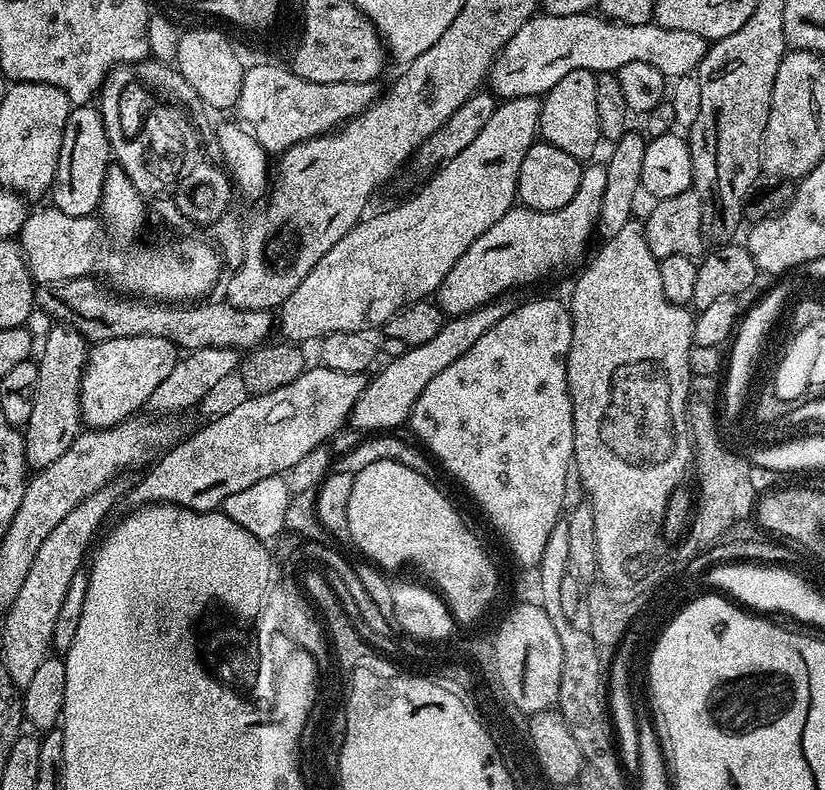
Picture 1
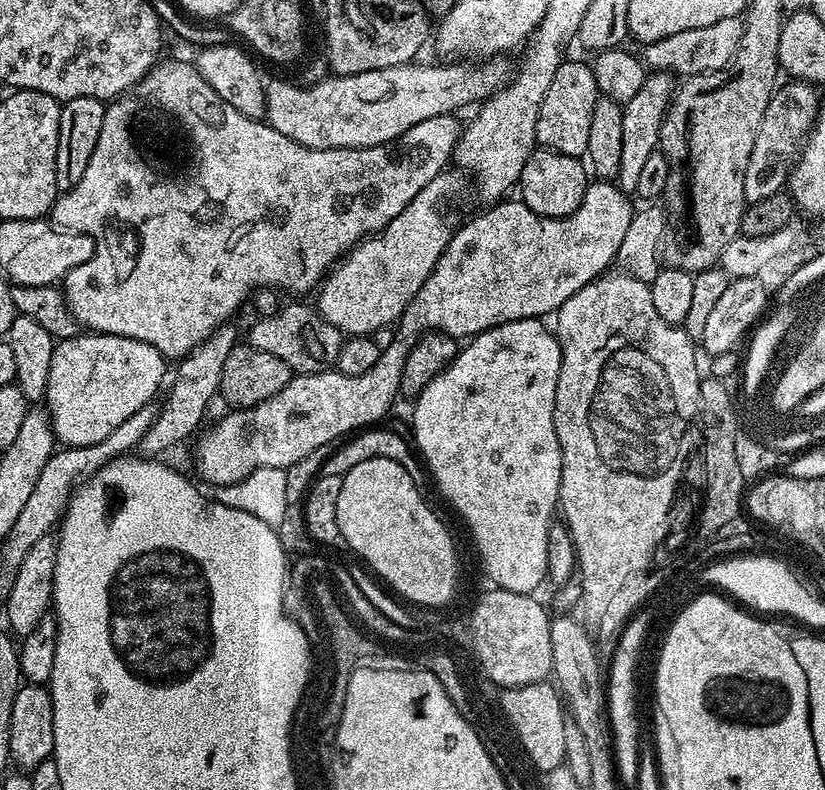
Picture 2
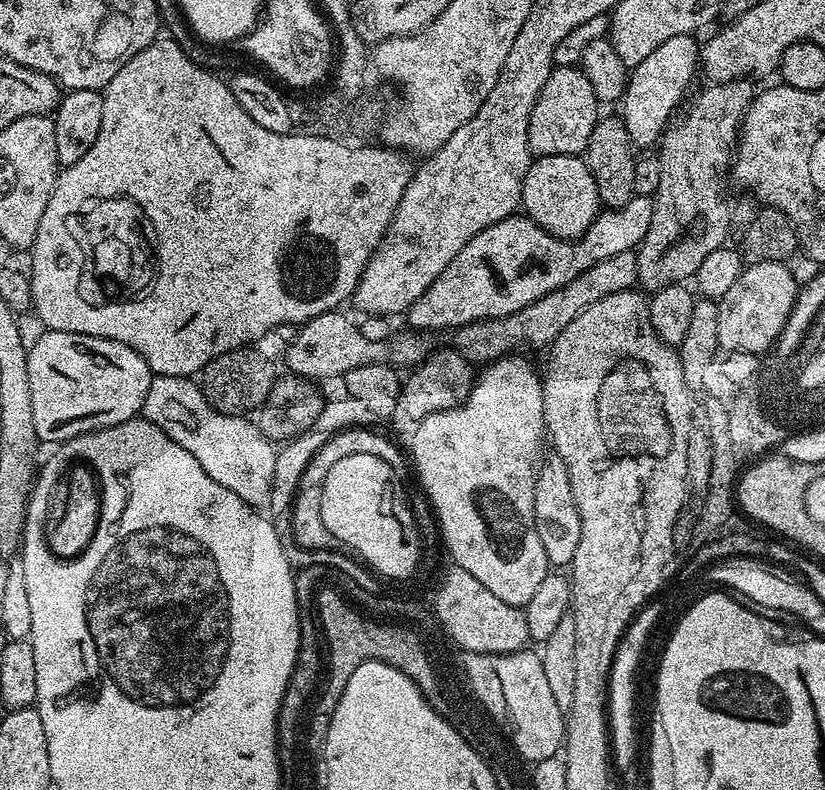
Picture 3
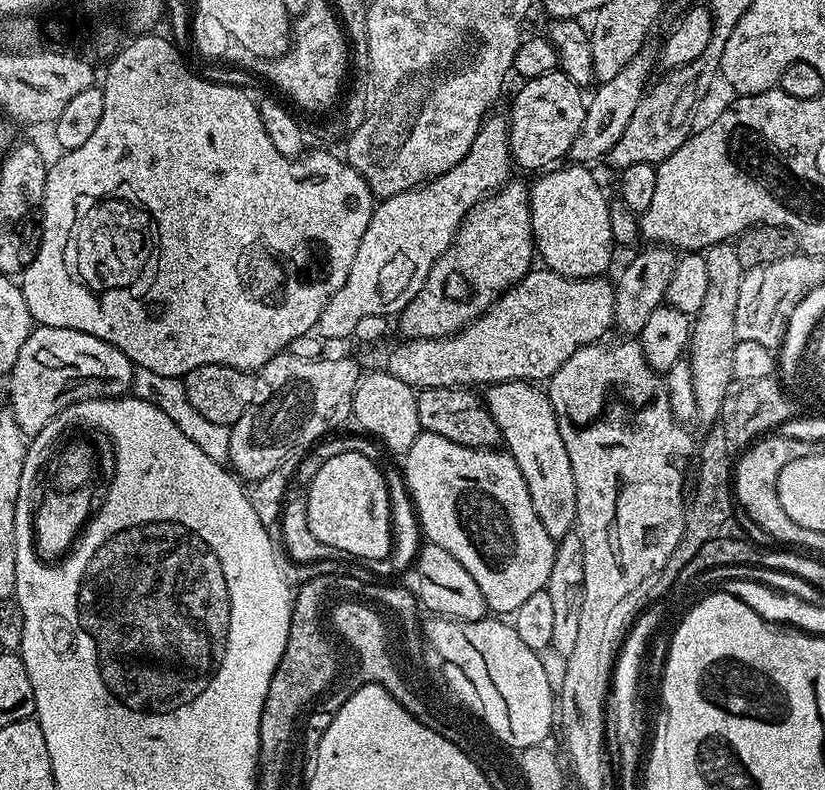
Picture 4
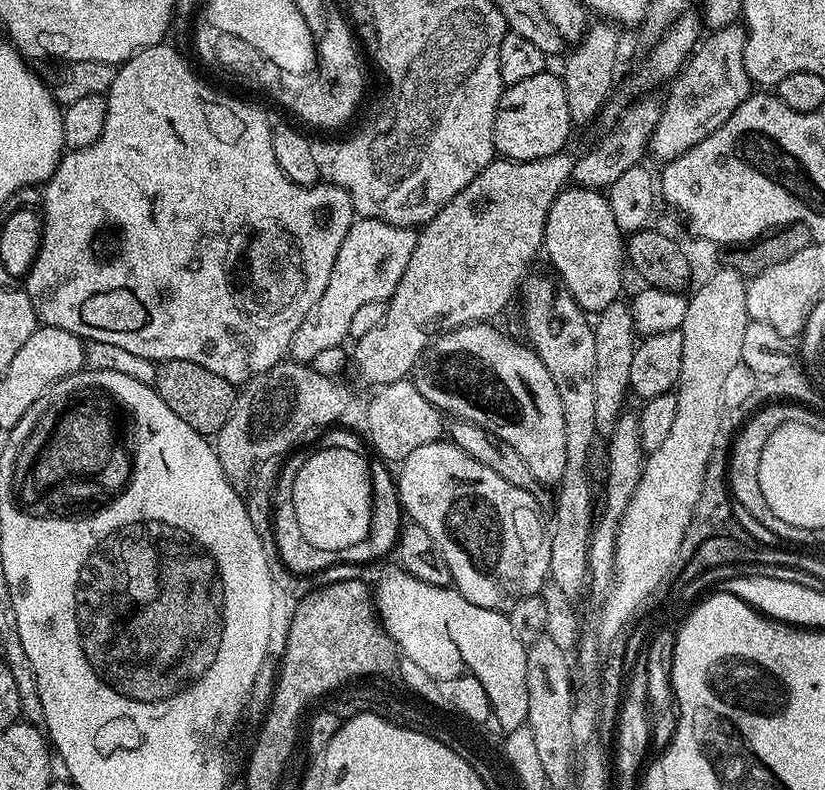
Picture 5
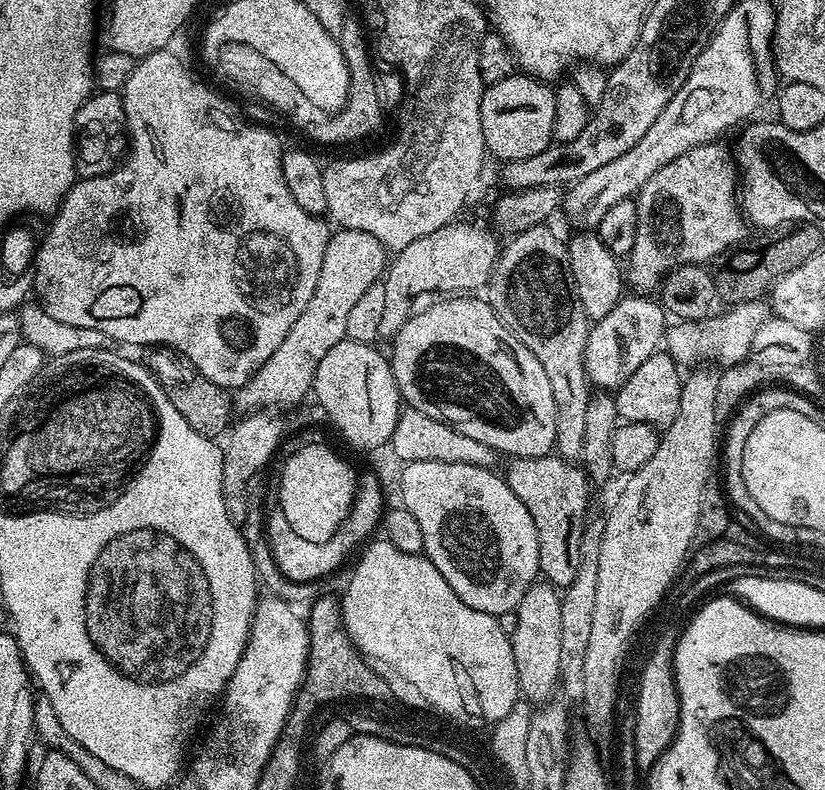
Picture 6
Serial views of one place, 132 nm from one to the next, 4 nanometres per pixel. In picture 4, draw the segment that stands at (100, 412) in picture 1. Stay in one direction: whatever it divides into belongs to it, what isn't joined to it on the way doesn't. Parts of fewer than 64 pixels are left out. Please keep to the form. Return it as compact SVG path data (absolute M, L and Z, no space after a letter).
M36 326L18 351L17 361L14 362L10 373L12 379L8 384L8 396L12 399L10 410L25 437L31 438L36 436L38 430L42 430L42 426L46 426L46 422L55 418L63 408L69 408L80 400L99 400L125 395L131 389L133 371L132 361L126 358L126 354L122 354L122 350L90 334L65 328Z

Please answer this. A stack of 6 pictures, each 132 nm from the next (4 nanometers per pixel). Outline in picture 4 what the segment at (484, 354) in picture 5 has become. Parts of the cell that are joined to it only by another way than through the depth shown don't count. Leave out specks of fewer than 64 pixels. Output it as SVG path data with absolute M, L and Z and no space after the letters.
M507 380L504 384L493 384L487 389L486 403L494 422L498 422L503 447L508 455L514 458L518 470L522 470L522 478L530 490L530 502L534 502L534 514L538 514L538 522L542 522L546 534L550 534L552 540L559 542L576 527L574 470L570 466L570 454L566 454L566 446L558 430L556 415L548 401L548 393L541 389L539 392L536 388L539 387L535 383L523 380Z

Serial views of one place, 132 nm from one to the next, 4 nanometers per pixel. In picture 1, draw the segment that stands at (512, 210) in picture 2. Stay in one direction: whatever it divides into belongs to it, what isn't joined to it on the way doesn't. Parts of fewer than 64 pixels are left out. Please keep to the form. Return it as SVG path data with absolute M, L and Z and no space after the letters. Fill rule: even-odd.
M589 163L584 168L582 182L578 182L578 194L562 206L562 210L539 212L533 208L514 206L486 234L478 234L466 254L450 266L450 274L436 289L434 296L445 317L466 314L475 308L511 293L514 289L536 284L547 278L551 272L572 264L584 252L592 232L597 231L602 194L606 194L606 170L604 164ZM315 366L316 368L309 367L298 378L294 378L294 382L290 382L290 386L282 386L282 390L274 390L273 392L261 392L259 394L249 395L249 400L244 400L241 404L233 406L229 412L221 414L217 420L209 422L205 428L200 428L196 433L185 435L184 439L173 444L167 452L163 453L147 469L148 472L141 480L137 479L133 483L132 489L127 494L127 503L132 503L132 506L143 506L145 504L178 504L182 508L189 508L195 512L214 512L223 505L226 498L230 498L230 494L238 494L238 490L246 490L250 486L254 486L254 482L262 482L262 478L270 478L271 476L278 476L287 473L294 466L298 466L298 462L302 462L302 458L306 458L306 454L310 454L310 450L314 450L320 444L328 444L332 437L337 432L341 431L349 423L354 406L358 402L360 392L366 383L365 373L359 372L358 374L342 374L342 370L330 370L323 366Z

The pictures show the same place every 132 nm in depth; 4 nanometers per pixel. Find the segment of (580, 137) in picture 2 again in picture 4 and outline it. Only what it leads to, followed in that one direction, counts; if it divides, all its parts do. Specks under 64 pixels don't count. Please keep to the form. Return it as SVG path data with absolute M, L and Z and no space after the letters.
M559 70L550 74L542 74L542 78L525 80L519 86L521 88L517 90L516 97L512 100L512 112L507 113L508 136L511 138L512 159L515 167L517 169L551 169L567 157L570 146L574 146L574 138L578 138L578 130L582 130L586 107L585 93L574 82L570 82L570 78L566 78L564 72Z

